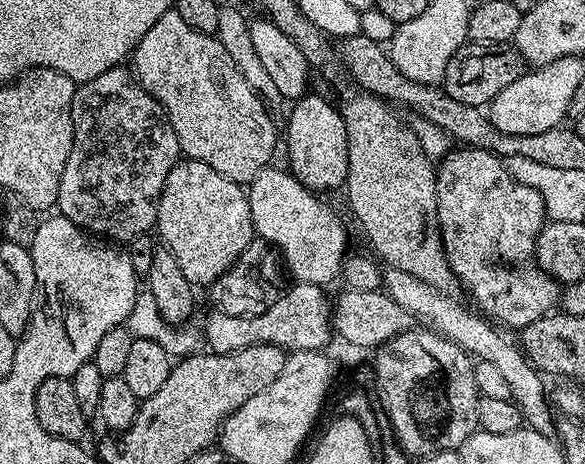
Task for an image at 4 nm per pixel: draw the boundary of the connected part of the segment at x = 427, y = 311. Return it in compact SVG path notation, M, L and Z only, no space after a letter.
M389 268L383 288L389 293L392 300L399 302L399 306L403 306L403 310L413 313L414 317L420 319L422 316L426 320L424 323L429 325L432 331L440 332L442 336L455 342L465 352L468 352L470 357L492 362L503 373L503 378L506 379L509 387L509 395L513 403L521 409L524 423L528 427L535 429L536 432L546 434L554 431L555 412L551 407L547 388L545 392L545 384L541 381L544 380L542 373L529 363L514 341L512 344L504 336L506 333L496 323L490 322L484 315L478 314L476 311L468 312L467 309L451 300L453 298L450 295L442 294L437 289L427 286L427 282L419 282L419 278L411 278L411 274L403 274L403 270Z

